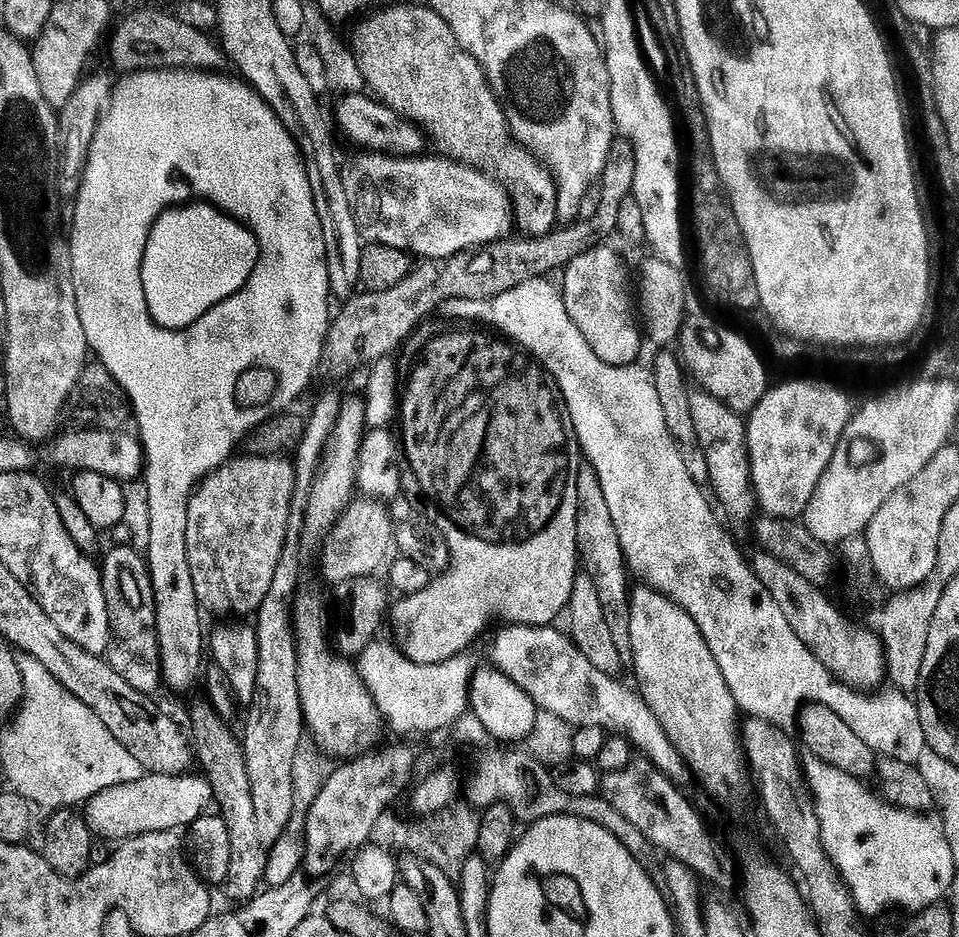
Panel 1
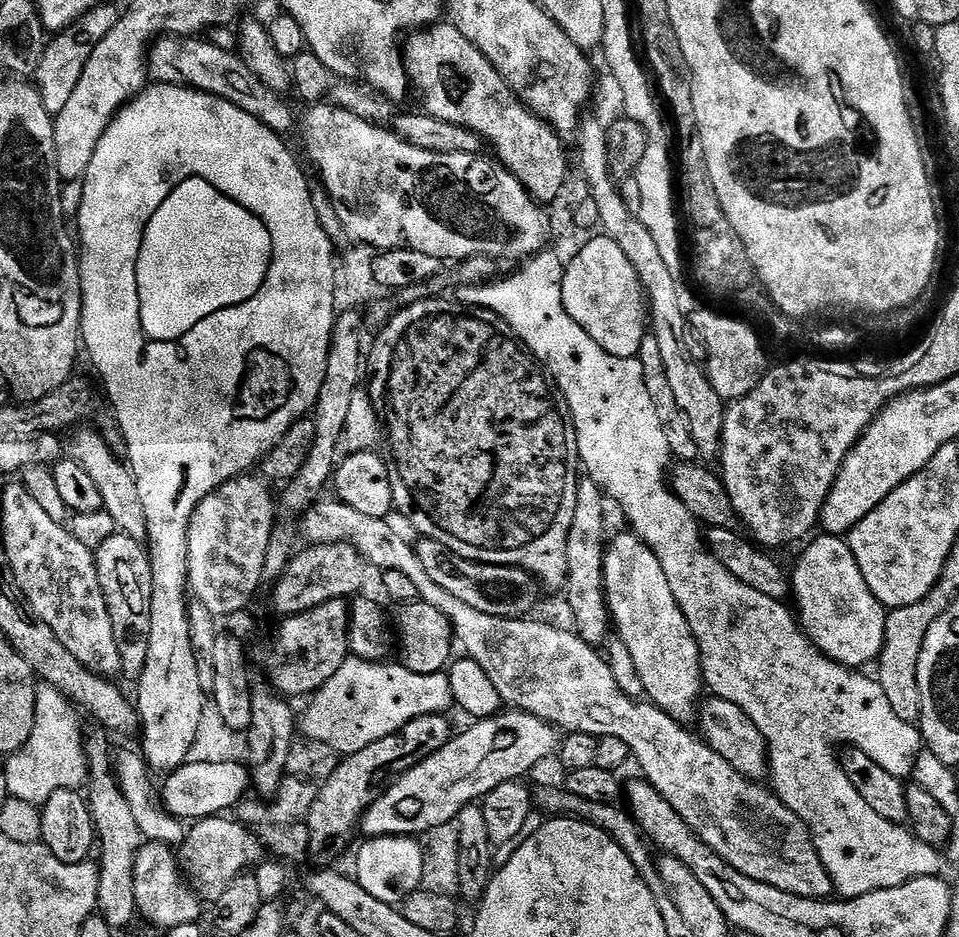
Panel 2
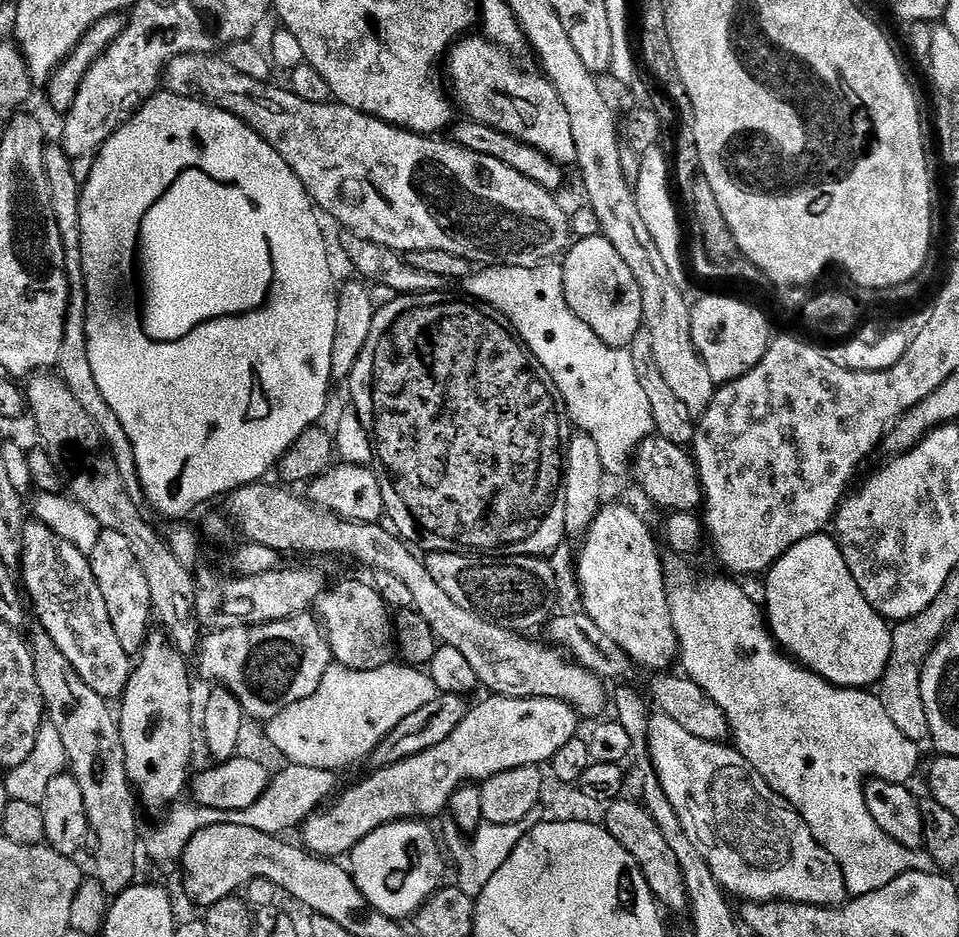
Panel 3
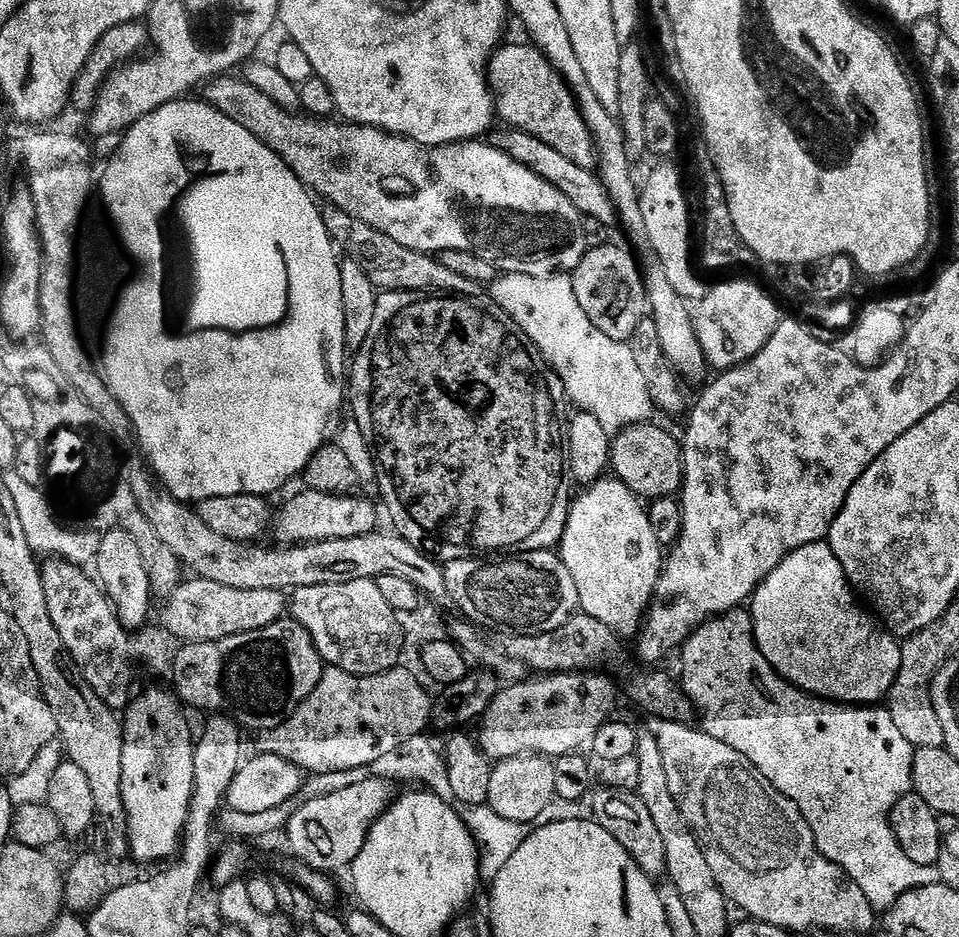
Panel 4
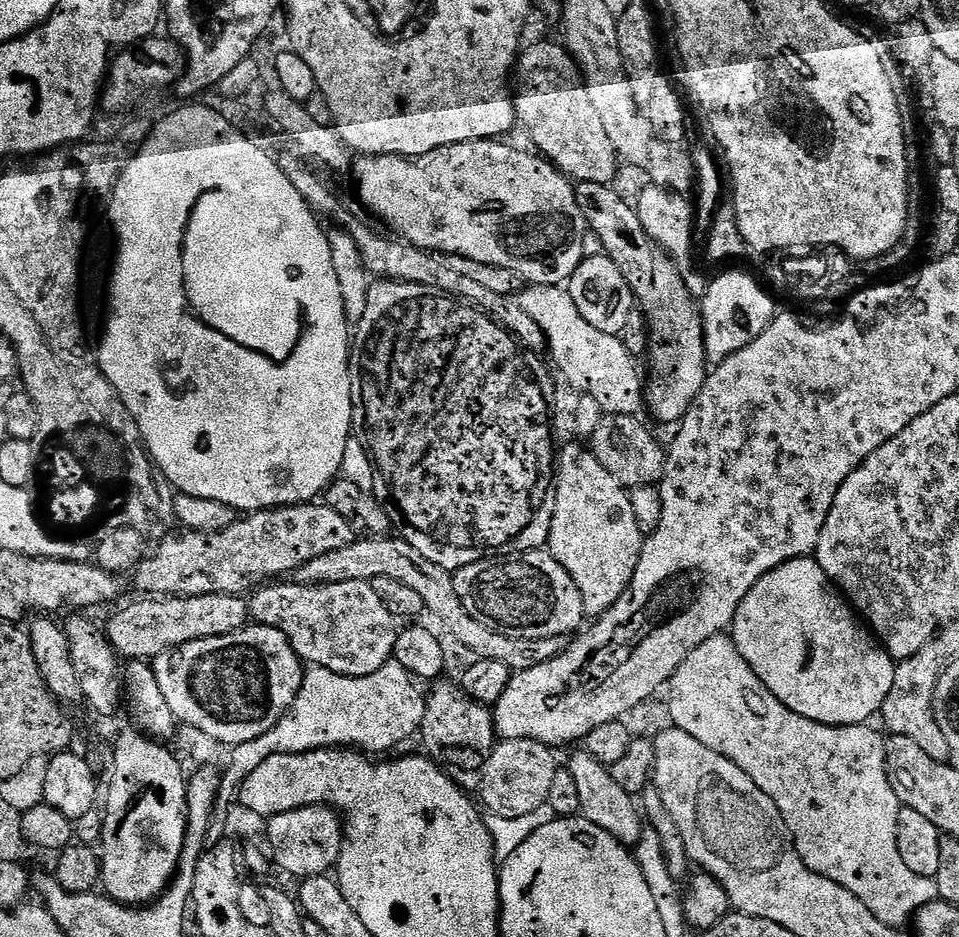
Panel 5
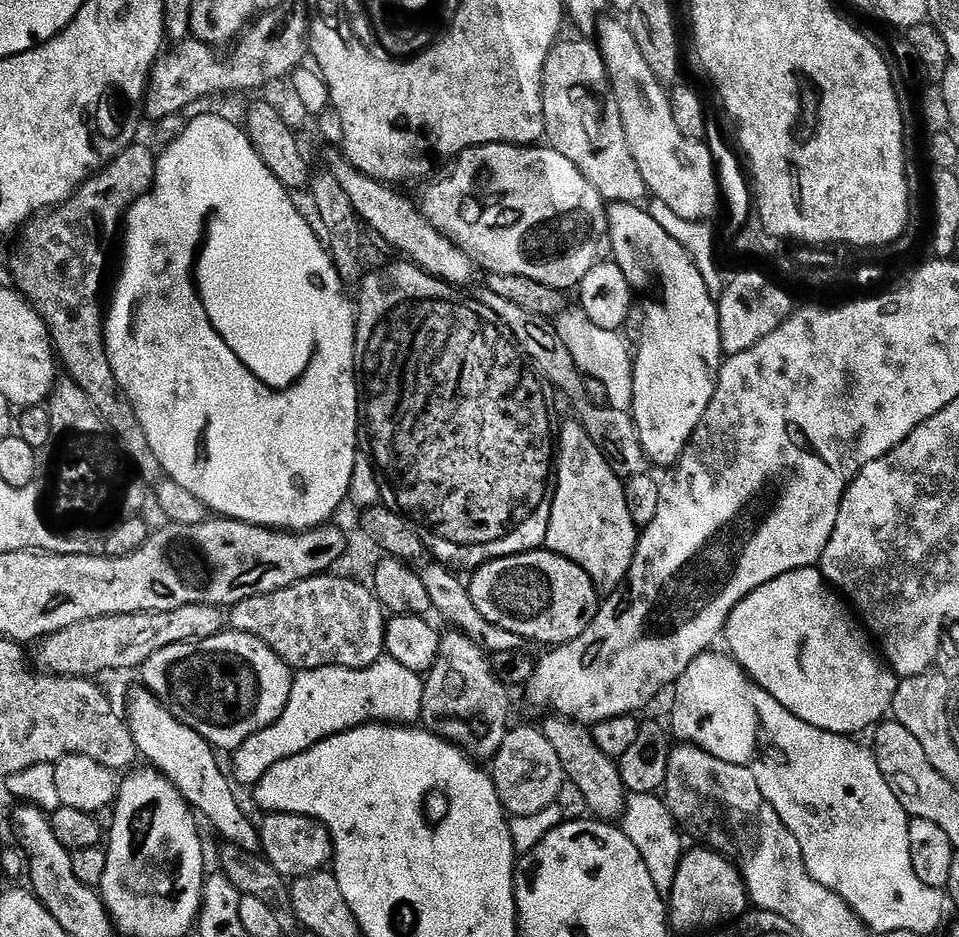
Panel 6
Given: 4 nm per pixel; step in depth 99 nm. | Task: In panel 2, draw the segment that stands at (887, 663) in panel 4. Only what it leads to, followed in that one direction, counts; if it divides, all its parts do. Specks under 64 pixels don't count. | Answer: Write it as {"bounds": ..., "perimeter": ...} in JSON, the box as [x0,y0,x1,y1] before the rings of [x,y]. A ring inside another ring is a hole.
{"bounds":[790,534,886,669],"perimeter":[[[820,534],[820,537],[796,560],[796,569],[790,572],[790,596],[796,599],[794,612],[804,635],[823,654],[843,668],[863,669],[863,664],[879,661],[880,652],[884,649],[884,631],[886,630],[886,609],[883,604],[870,594],[870,586],[866,586],[866,578],[862,578],[862,570],[858,570],[858,562],[850,550],[847,539]]]}

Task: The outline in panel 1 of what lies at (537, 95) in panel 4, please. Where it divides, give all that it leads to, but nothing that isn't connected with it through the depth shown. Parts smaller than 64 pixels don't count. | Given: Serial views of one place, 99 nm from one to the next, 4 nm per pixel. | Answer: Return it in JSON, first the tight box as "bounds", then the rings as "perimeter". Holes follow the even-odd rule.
{"bounds":[350,4,562,234],"perimeter":[[[395,4],[373,11],[366,18],[369,20],[364,21],[352,36],[350,49],[356,56],[367,87],[376,91],[372,92],[389,108],[396,109],[405,119],[419,125],[433,141],[441,140],[452,151],[449,152],[451,159],[467,162],[485,173],[494,174],[497,181],[503,182],[512,201],[515,223],[519,227],[521,224],[525,233],[547,234],[553,231],[558,224],[556,207],[562,204],[555,179],[551,171],[536,158],[529,159],[529,164],[516,172],[516,164],[523,162],[526,149],[510,135],[504,109],[492,92],[479,62],[469,52],[462,50],[458,38],[454,38],[454,30],[446,26],[433,8]]]}

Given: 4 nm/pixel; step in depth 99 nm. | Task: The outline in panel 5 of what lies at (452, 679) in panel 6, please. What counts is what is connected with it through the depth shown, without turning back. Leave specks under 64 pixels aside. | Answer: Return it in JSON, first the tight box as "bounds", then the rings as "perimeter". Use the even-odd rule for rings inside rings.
{"bounds":[419,680,498,794],"perimeter":[[[443,680],[435,685],[436,692],[428,692],[426,696],[424,721],[419,730],[419,735],[424,736],[423,751],[465,793],[476,794],[484,787],[486,766],[490,762],[492,749],[498,743],[494,712],[491,707],[470,699],[457,685],[455,688],[450,681]],[[476,740],[480,740],[480,744],[476,744]]]}

